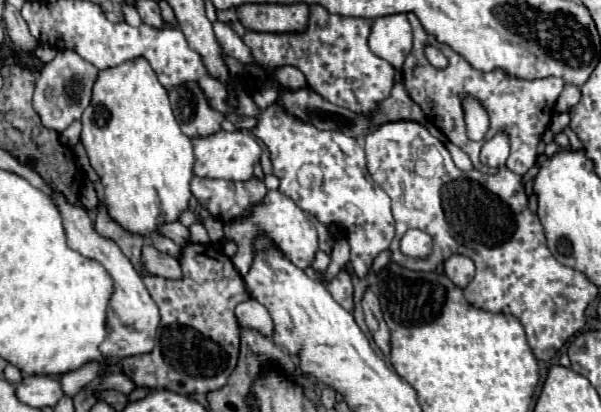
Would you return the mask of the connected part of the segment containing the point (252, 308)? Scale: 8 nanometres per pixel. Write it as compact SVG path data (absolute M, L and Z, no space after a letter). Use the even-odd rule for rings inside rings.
M253 298L237 304L235 316L237 316L241 326L255 328L255 330L259 330L265 336L273 334L273 320L271 320L267 308L263 304L259 304L257 300L253 300Z

